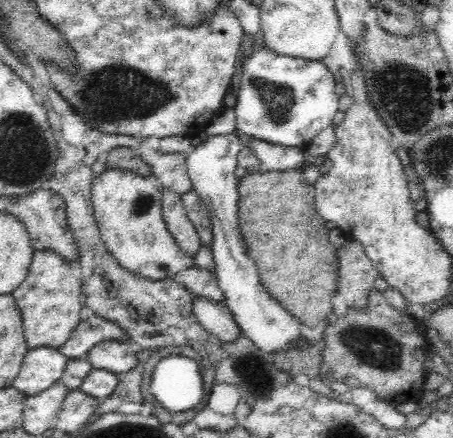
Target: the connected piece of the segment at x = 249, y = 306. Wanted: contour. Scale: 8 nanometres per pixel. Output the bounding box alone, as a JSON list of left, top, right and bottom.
[185,132,304,353]

